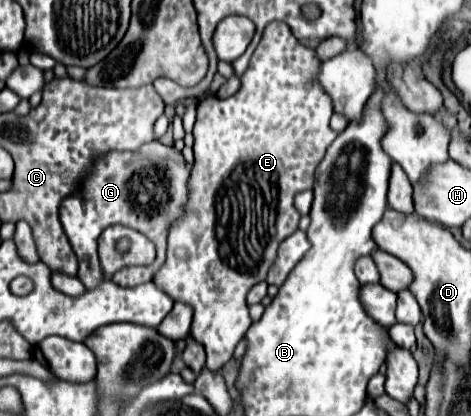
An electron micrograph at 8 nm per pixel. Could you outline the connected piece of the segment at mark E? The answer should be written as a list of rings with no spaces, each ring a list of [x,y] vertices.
[[[274,21],[264,29],[262,41],[256,47],[248,69],[244,71],[244,75],[240,77],[242,85],[238,89],[238,93],[234,93],[228,99],[218,99],[216,95],[210,95],[206,99],[202,99],[198,103],[198,115],[196,115],[196,125],[194,125],[194,165],[192,165],[192,173],[188,179],[188,201],[184,205],[184,213],[170,225],[168,229],[168,251],[166,251],[166,263],[158,269],[158,273],[152,277],[152,281],[164,291],[168,293],[168,297],[172,297],[174,301],[182,301],[186,305],[192,305],[194,311],[194,319],[192,319],[192,329],[190,329],[190,337],[200,343],[206,351],[206,367],[212,371],[218,371],[224,363],[228,363],[232,359],[232,353],[238,345],[238,341],[246,335],[252,319],[248,315],[248,305],[246,305],[246,293],[260,281],[266,279],[266,273],[272,265],[272,259],[276,259],[276,249],[278,245],[292,235],[298,229],[298,221],[300,221],[300,213],[296,213],[294,207],[294,195],[304,191],[304,189],[312,189],[312,181],[314,181],[314,171],[316,165],[322,161],[328,145],[336,139],[338,133],[334,133],[330,129],[330,117],[332,117],[332,99],[318,87],[316,81],[316,73],[318,73],[318,65],[320,61],[316,59],[314,51],[300,45],[294,35],[290,33],[290,29],[280,23]]]

